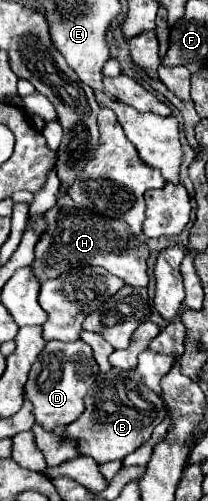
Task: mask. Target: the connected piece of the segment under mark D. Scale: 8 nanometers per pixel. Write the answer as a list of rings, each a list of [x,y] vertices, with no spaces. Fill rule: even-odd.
[[[50,340],[46,348],[38,354],[32,364],[28,382],[26,382],[26,398],[34,404],[34,416],[40,426],[46,430],[62,430],[70,422],[74,422],[84,410],[84,396],[92,382],[98,376],[98,364],[94,360],[92,348],[82,342],[58,342]]]

